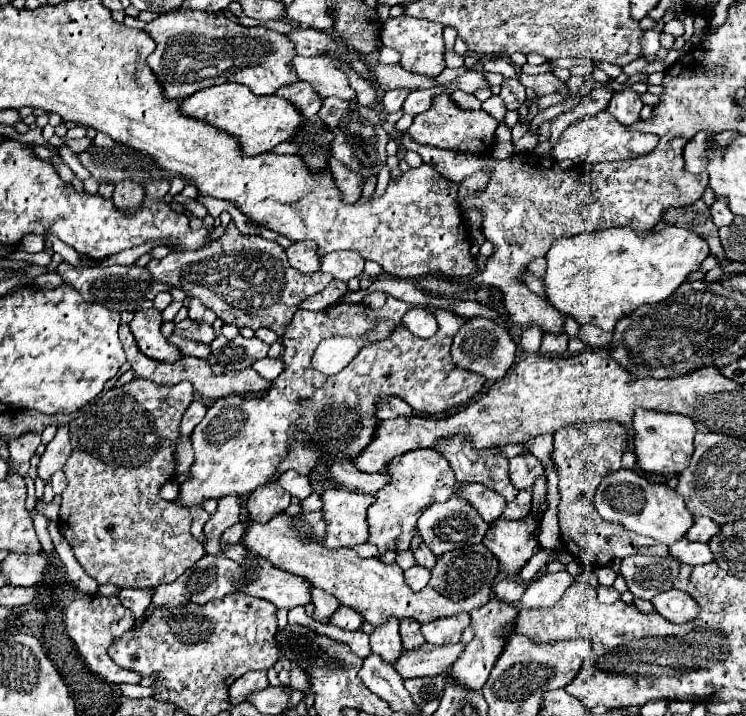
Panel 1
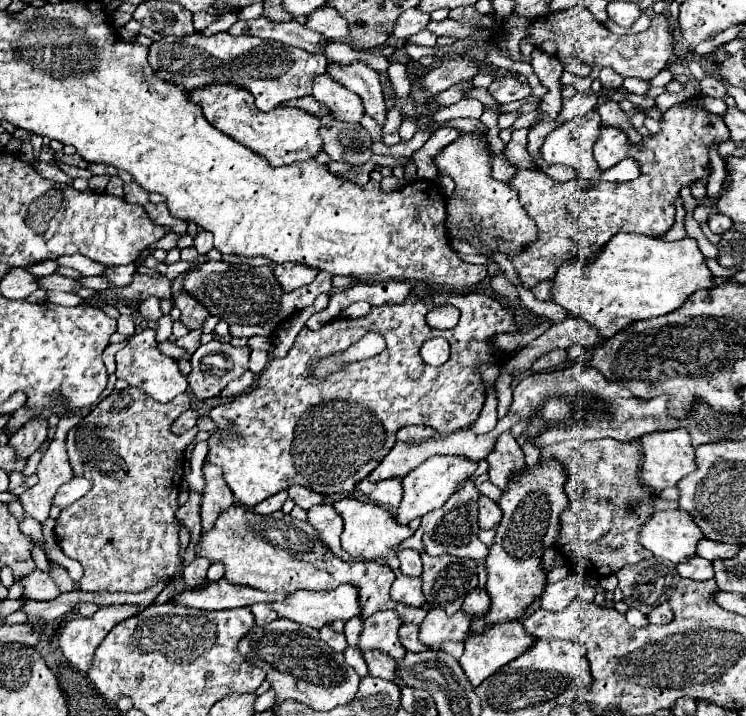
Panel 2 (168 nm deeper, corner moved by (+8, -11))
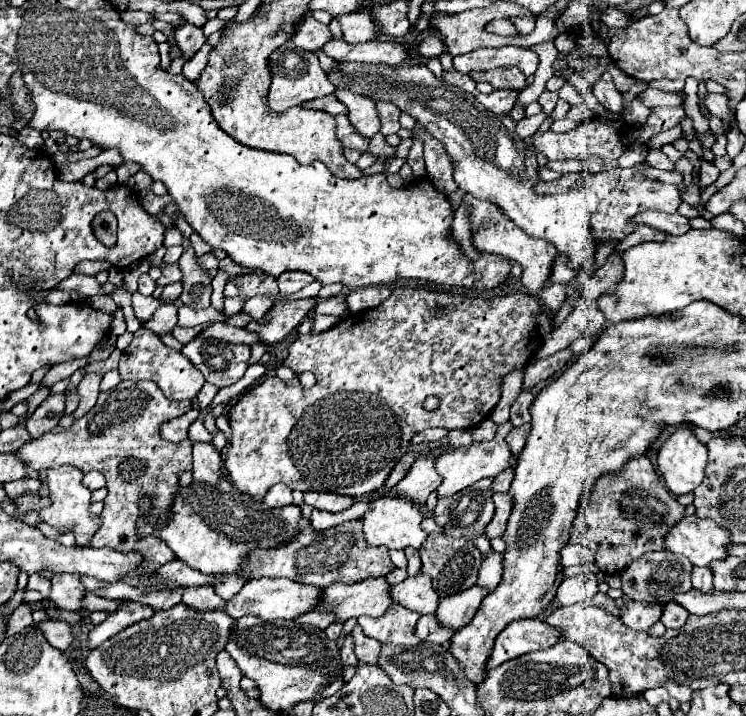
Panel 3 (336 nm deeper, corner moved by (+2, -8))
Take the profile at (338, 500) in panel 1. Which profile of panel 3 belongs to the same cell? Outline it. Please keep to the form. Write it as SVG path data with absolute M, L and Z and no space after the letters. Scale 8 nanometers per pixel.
M381 497L369 503L369 511L359 519L363 523L363 533L365 541L375 547L387 547L387 549L405 549L405 547L415 547L419 549L427 533L421 529L423 515L421 511L411 503L401 497Z

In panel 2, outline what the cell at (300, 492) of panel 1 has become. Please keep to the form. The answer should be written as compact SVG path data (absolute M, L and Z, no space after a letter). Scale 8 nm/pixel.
M291 486L291 488L289 488L289 496L291 496L291 498L295 500L295 504L301 506L303 510L309 510L309 508L315 506L315 504L323 504L323 500L325 500L323 494L311 492L311 490L303 488L303 486Z

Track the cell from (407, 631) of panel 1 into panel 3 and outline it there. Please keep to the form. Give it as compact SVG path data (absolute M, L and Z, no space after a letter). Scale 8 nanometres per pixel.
M421 615L417 625L415 625L415 635L421 639L421 641L427 641L427 643L445 643L453 637L453 629L443 629L437 619L433 615Z

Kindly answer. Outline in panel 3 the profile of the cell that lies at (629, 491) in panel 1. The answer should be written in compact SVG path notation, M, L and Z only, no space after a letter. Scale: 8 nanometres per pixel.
M697 515L683 517L677 525L669 527L669 533L665 535L665 549L671 553L679 553L687 557L697 567L707 567L715 559L725 559L725 547L729 545L729 531L721 529L719 525L713 525L709 519L699 519Z

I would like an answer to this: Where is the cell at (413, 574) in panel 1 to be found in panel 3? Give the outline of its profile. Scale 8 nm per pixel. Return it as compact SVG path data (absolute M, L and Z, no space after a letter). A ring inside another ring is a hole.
M423 573L407 577L399 585L395 585L391 589L391 597L397 603L401 603L403 607L407 607L411 611L417 611L421 615L435 613L435 609L439 605L439 595L435 593L429 577L425 577ZM417 603L421 603L421 605L417 605Z

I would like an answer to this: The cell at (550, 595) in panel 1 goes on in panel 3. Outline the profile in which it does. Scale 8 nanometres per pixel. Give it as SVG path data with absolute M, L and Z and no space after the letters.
M581 571L579 575L561 581L557 595L555 595L555 601L565 607L565 605L575 605L585 599L591 599L595 593L597 593L595 573Z

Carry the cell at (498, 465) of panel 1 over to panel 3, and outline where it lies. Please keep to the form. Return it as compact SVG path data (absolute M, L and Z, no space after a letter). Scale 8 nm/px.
M505 469L505 473L499 473L493 479L493 491L505 493L509 489L509 485L511 485L511 479L513 479L513 469Z

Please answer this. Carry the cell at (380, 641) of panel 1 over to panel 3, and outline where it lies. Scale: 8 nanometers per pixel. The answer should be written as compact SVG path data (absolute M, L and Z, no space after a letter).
M393 603L385 615L381 615L377 619L359 617L357 623L367 633L367 637L407 649L407 647L415 647L421 643L417 637L413 637L417 619L419 619L419 613L405 609L399 603Z

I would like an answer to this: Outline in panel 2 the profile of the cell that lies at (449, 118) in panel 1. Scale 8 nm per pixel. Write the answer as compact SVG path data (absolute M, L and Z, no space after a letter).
M463 134L443 152L439 152L437 166L441 174L449 174L457 184L457 190L447 204L445 222L447 236L451 240L471 242L473 238L479 238L481 244L489 246L493 252L503 252L505 256L519 254L523 248L537 240L537 226L519 204L517 192L509 184L491 178L485 140L479 140L471 134Z

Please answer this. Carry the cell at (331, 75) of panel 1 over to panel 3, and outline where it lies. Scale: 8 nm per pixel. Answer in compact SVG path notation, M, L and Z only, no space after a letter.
M335 89L335 97L349 109L349 121L361 135L373 137L379 131L377 109L369 97L357 95L349 89Z

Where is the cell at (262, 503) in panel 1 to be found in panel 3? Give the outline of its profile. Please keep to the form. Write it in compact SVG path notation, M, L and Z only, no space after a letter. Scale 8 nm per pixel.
M275 485L275 487L271 487L269 493L267 493L265 499L263 499L263 505L265 505L267 509L285 507L285 505L289 505L289 503L293 503L293 499L291 499L291 489L289 489L287 485Z

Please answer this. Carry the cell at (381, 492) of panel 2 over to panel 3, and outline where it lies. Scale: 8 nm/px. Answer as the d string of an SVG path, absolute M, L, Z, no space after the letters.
M431 457L415 459L409 473L395 485L395 491L413 503L425 505L429 493L435 491L437 485L441 483L441 477L437 475L433 463L435 463L435 459L431 459Z

